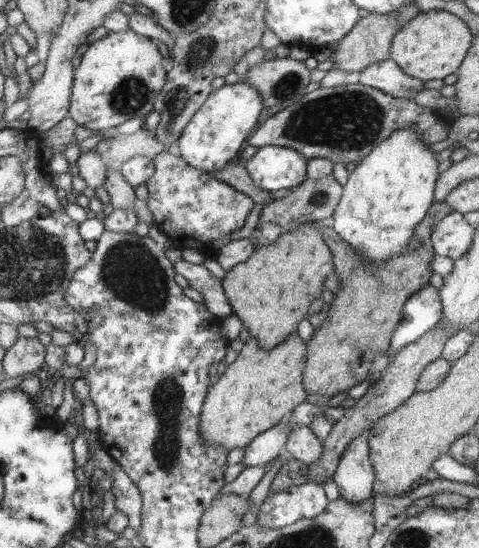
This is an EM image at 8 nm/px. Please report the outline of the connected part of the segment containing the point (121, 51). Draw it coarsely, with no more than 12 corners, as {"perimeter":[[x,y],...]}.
{"perimeter":[[155,40],[88,45],[69,115],[103,132],[143,121],[166,83]]}

